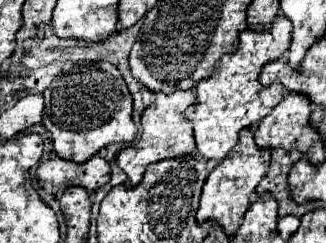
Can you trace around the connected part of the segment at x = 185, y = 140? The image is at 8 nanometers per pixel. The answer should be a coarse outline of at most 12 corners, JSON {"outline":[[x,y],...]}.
{"outline":[[194,91],[156,93],[142,135],[118,155],[130,185],[146,165],[194,155]]}

